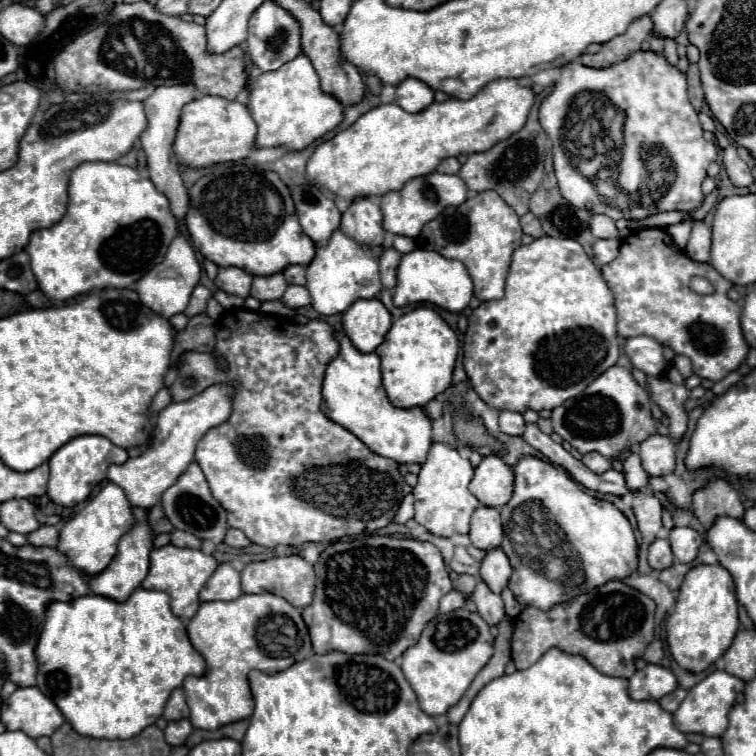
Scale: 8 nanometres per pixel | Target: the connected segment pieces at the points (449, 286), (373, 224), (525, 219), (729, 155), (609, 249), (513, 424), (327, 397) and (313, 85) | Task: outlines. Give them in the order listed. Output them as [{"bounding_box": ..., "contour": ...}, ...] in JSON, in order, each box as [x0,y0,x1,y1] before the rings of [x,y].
[{"bounding_box":[394,249,472,313],"contour":[[[414,249],[412,253],[406,253],[402,257],[402,263],[398,267],[398,283],[394,291],[396,307],[414,303],[432,303],[450,313],[462,313],[468,307],[470,299],[472,299],[472,279],[460,261],[446,259],[440,253],[426,249]]]},{"bounding_box":[342,197,384,245],"contour":[[[370,197],[352,201],[350,207],[342,213],[342,231],[346,231],[346,235],[350,235],[360,245],[382,245],[384,229],[378,201]]]},{"bounding_box":[520,213,544,239],"contour":[[[526,213],[526,215],[522,215],[522,217],[520,217],[520,225],[522,225],[522,231],[528,233],[528,235],[532,235],[534,239],[538,239],[538,237],[544,235],[544,231],[542,231],[542,223],[540,223],[540,219],[538,219],[534,213]]]},{"bounding_box":[722,145,754,187],"contour":[[[730,145],[730,147],[726,147],[722,151],[722,163],[724,163],[724,169],[726,169],[728,179],[732,181],[732,185],[736,185],[736,187],[748,187],[748,185],[754,183],[750,167],[738,157],[734,145]]]},{"bounding_box":[594,239,620,265],"contour":[[[598,239],[594,243],[594,257],[600,265],[606,265],[618,255],[618,249],[620,249],[618,239]]]},{"bounding_box":[500,411,524,435],"contour":[[[502,411],[500,413],[500,431],[506,435],[522,435],[524,433],[524,417],[516,411]]]},{"bounding_box":[322,333,432,463],"contour":[[[334,333],[340,345],[338,355],[326,365],[322,381],[322,413],[354,433],[370,451],[394,459],[396,463],[424,463],[432,443],[432,423],[424,409],[396,409],[382,387],[380,359],[376,353],[358,351],[344,333]]]},{"bounding_box":[248,53,344,151],"contour":[[[304,53],[276,71],[260,73],[252,81],[248,109],[258,123],[258,147],[286,147],[294,151],[308,147],[314,139],[320,139],[344,119],[344,105],[334,95],[322,91],[320,79]]]}]

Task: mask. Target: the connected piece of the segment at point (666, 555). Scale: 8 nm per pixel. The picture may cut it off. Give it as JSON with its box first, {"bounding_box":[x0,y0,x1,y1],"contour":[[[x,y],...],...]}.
{"bounding_box":[648,539,674,571],"contour":[[[656,539],[648,547],[648,563],[656,571],[662,571],[662,569],[666,569],[666,567],[670,567],[674,563],[674,555],[672,555],[668,539]]]}

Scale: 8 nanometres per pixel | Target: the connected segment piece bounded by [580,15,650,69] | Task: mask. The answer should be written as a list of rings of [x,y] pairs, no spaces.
[[[642,17],[642,19],[636,19],[626,33],[614,37],[612,41],[604,43],[602,49],[594,55],[590,53],[584,53],[580,57],[580,63],[586,65],[586,67],[596,67],[596,69],[602,69],[602,67],[610,67],[610,65],[616,65],[624,59],[628,59],[630,55],[634,55],[636,51],[640,51],[640,45],[642,41],[650,35],[650,17]]]

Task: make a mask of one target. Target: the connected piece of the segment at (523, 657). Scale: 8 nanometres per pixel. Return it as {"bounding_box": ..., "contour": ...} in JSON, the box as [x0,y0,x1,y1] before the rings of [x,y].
{"bounding_box":[512,581,656,677],"contour":[[[608,581],[588,593],[576,595],[566,603],[554,605],[550,611],[540,611],[536,607],[524,607],[524,611],[514,621],[512,635],[512,661],[516,669],[526,669],[534,665],[550,647],[558,647],[566,653],[582,655],[590,665],[594,665],[600,673],[610,677],[632,677],[636,673],[636,659],[644,655],[648,643],[654,639],[654,611],[656,603],[640,593],[638,589],[628,587],[622,581]]]}

